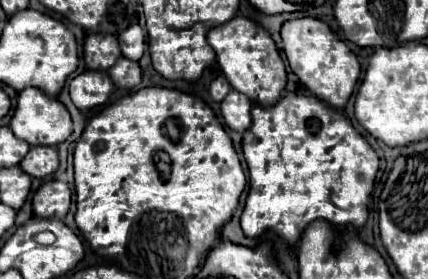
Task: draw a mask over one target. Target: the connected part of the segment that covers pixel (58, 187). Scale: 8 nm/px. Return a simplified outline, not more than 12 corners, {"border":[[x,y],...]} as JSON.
{"border":[[45,181],[33,195],[33,213],[63,219],[71,205],[65,181]]}

